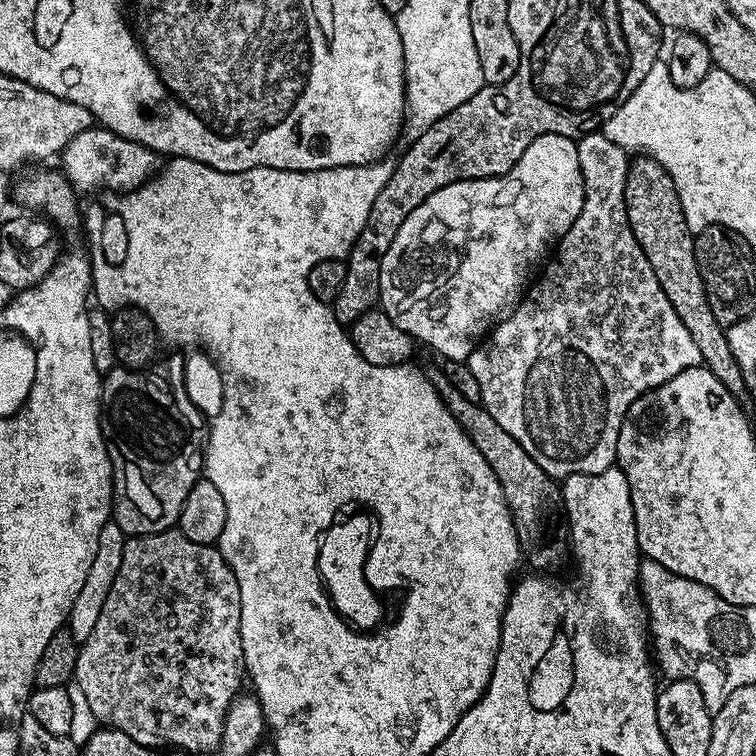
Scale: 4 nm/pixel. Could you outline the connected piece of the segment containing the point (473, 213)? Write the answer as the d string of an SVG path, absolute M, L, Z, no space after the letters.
M542 134L530 142L526 154L518 158L518 162L504 176L492 176L489 180L459 180L450 186L442 186L442 190L434 190L418 210L410 210L410 218L402 222L398 234L394 234L394 242L390 242L390 250L386 250L386 258L380 262L380 303L379 307L392 319L398 330L406 330L413 340L433 348L448 362L467 361L477 344L491 333L492 329L511 316L514 309L524 299L538 269L549 259L550 253L559 245L560 240L574 226L578 214L582 214L584 205L584 174L578 160L576 140L571 136L558 134Z

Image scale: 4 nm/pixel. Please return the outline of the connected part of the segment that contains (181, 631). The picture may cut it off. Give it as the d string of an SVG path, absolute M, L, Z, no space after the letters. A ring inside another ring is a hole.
M178 530L155 532L149 536L128 536L122 550L122 566L118 566L118 578L114 578L114 586L110 586L110 594L106 594L102 614L98 614L98 623L94 625L94 630L90 630L90 638L86 638L80 644L76 663L74 683L82 686L82 694L86 694L86 702L90 702L90 710L94 710L97 722L104 726L111 725L134 742L153 750L181 748L184 752L215 753L220 747L220 739L224 733L226 714L236 701L236 697L241 695L240 679L243 681L245 676L242 650L242 598L238 590L238 578L234 578L234 570L230 570L219 547L190 542L190 538L186 538Z

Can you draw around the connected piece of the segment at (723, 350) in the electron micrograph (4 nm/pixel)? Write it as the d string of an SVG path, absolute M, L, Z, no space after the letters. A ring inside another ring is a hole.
M643 154L637 155L628 166L624 201L634 238L638 238L638 246L642 246L646 262L650 262L650 270L654 270L666 298L670 298L674 314L682 318L682 326L686 326L690 338L697 343L703 367L712 371L714 378L718 378L726 390L734 394L743 393L744 375L730 350L725 325L720 324L718 318L714 318L714 310L710 310L702 274L698 274L694 234L690 226L686 226L686 214L682 214L682 202L678 198L674 178L670 178L668 171L657 160Z

